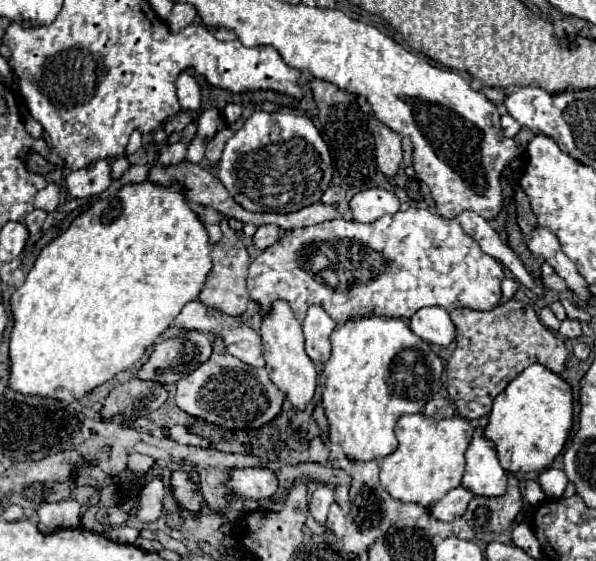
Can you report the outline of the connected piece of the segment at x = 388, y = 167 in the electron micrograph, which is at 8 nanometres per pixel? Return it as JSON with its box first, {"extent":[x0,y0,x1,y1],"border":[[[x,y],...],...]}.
{"extent":[371,126,403,176],"border":[[[371,126],[373,130],[373,138],[375,138],[375,160],[377,160],[377,168],[387,176],[395,176],[401,160],[403,160],[403,152],[401,152],[401,138],[397,132],[393,132],[387,126]]]}

